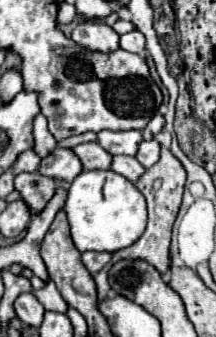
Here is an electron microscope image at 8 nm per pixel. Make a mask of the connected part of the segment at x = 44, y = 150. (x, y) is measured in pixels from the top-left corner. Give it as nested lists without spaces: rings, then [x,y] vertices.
[[[38,114],[38,116],[34,118],[34,152],[36,152],[40,158],[44,158],[44,156],[48,156],[54,148],[56,148],[56,140],[54,140],[54,136],[52,136],[50,130],[48,130],[48,122],[46,122],[46,118],[44,118],[42,114]]]

